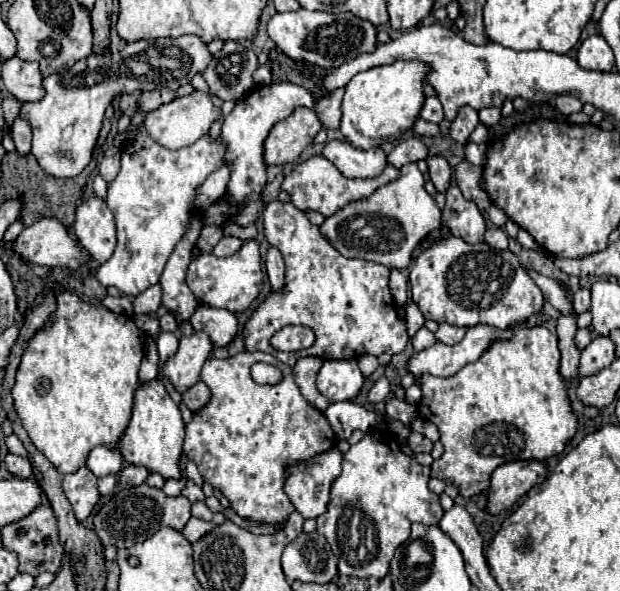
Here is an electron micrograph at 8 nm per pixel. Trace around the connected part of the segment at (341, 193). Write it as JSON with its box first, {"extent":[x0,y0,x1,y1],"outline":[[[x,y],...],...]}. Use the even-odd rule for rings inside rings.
{"extent":[282,155,400,217],"outline":[[[318,155],[318,157],[310,157],[308,161],[296,163],[294,169],[286,175],[284,183],[282,183],[282,191],[288,193],[290,203],[296,205],[302,211],[318,211],[324,217],[334,215],[338,209],[354,203],[354,201],[362,201],[368,199],[378,187],[384,187],[392,181],[400,179],[400,171],[392,165],[388,165],[384,169],[384,173],[380,177],[374,179],[346,179],[326,157]]]}

